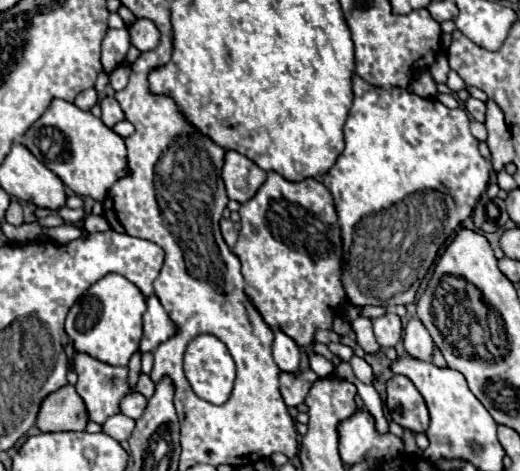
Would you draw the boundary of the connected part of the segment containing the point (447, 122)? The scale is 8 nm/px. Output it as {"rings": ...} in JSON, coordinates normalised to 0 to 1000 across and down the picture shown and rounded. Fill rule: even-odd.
{"rings":[[[677,161],[681,217],[662,263],[662,323],[619,374],[635,403],[658,497],[658,599],[665,628],[685,650],[788,645],[808,607],[808,577],[831,565],[865,493],[904,459],[915,425],[938,395],[942,348],[919,323],[919,297],[904,285],[904,255],[888,229],[858,229],[838,208],[808,208],[777,187],[738,191]]]}

